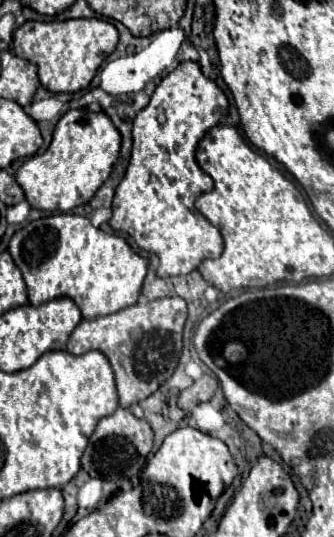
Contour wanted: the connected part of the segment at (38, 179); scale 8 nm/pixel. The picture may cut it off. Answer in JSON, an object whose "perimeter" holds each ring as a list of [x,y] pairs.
{"perimeter":[[[70,109],[60,117],[58,125],[55,126],[54,139],[50,147],[42,155],[34,155],[28,161],[24,161],[24,165],[16,173],[16,181],[24,189],[30,207],[44,211],[56,211],[58,207],[58,211],[70,211],[78,205],[88,203],[94,197],[94,193],[112,173],[112,165],[118,159],[118,151],[120,151],[120,133],[116,131],[106,113],[92,113],[88,109]]]}

